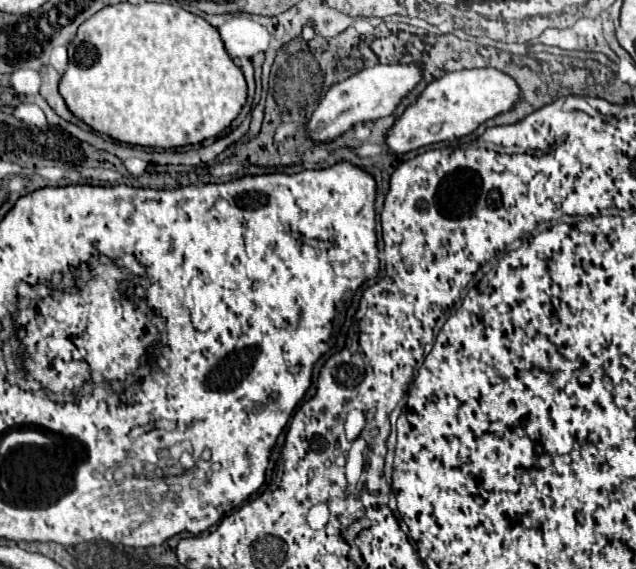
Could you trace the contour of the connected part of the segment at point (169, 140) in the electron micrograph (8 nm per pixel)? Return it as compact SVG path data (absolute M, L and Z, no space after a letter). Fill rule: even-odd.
M118 3L118 5L108 5L94 13L90 19L86 19L80 27L76 37L68 45L68 67L66 73L60 79L58 91L66 103L66 107L88 127L94 131L112 137L114 141L128 143L128 145L140 145L140 147L160 147L160 149L176 149L184 145L194 145L202 143L210 137L220 135L240 113L242 105L246 103L246 81L242 71L234 65L230 55L226 53L220 33L216 27L212 27L208 21L204 21L198 15L192 15L184 11L180 5L168 5L168 3L142 3L142 5L132 5L132 3Z

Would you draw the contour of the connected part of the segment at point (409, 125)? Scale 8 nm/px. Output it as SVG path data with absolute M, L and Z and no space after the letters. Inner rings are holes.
M462 69L446 73L432 81L422 91L420 99L410 105L400 119L396 119L388 133L388 147L392 153L408 153L424 145L462 139L474 133L484 121L512 111L520 97L522 91L516 81L498 69Z

